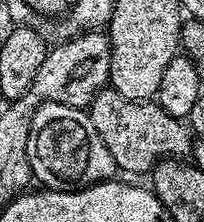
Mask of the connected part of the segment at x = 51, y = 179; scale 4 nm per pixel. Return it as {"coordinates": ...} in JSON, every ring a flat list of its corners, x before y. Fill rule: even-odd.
{"coordinates":[[56,102,41,104,33,116,28,158,33,179,45,189,69,190,107,182,118,167,110,148,98,136,91,115,81,108]]}

